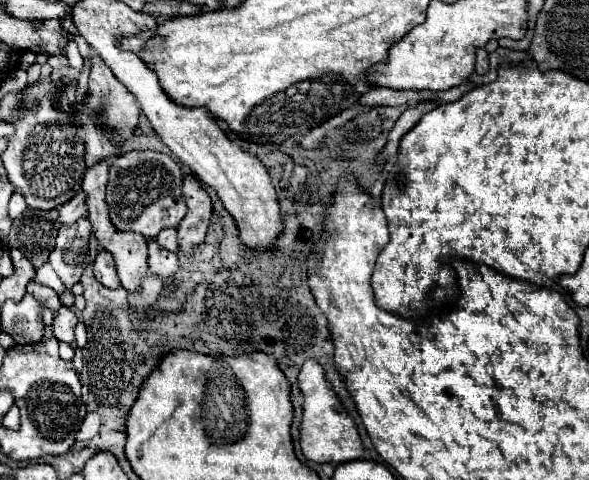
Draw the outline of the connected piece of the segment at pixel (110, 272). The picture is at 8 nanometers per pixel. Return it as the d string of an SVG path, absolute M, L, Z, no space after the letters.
M105 249L99 251L99 255L93 263L93 273L95 273L97 281L101 281L105 287L109 287L109 289L121 287L121 283L117 281L115 265L113 265L113 255L109 255Z

